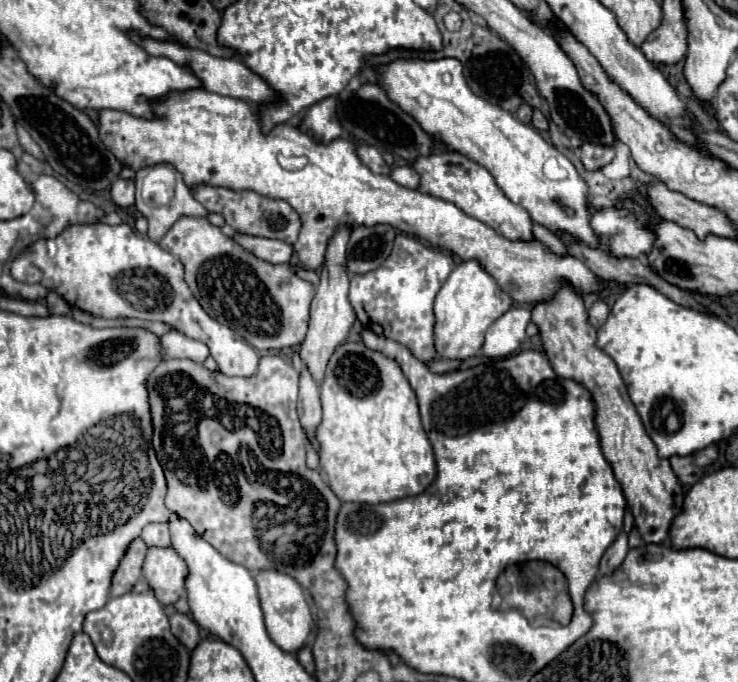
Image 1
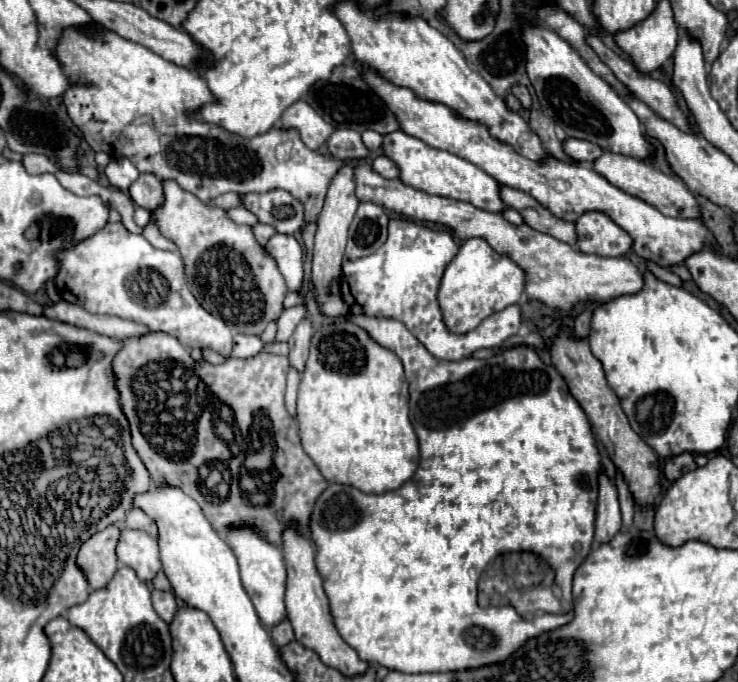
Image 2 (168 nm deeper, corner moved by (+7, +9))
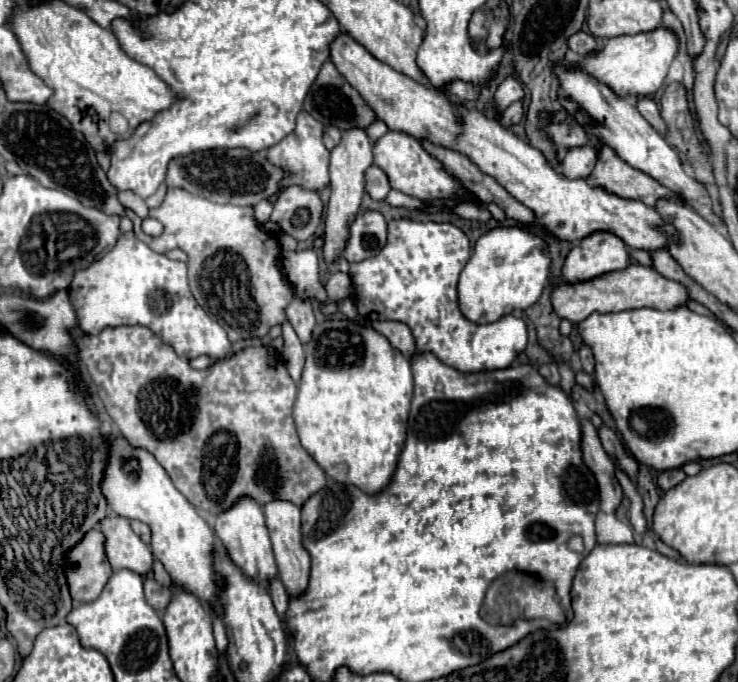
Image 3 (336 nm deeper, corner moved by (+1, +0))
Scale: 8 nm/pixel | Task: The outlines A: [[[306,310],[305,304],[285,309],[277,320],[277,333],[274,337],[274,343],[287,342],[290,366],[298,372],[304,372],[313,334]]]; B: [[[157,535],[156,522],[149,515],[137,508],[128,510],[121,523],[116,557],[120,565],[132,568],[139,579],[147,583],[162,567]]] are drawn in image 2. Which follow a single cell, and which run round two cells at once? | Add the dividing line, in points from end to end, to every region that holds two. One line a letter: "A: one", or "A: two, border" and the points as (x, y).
A: two, border (307, 317), (304, 317), (296, 325), (287, 341)
B: two, border (121, 525), (144, 530), (151, 536), (156, 537)

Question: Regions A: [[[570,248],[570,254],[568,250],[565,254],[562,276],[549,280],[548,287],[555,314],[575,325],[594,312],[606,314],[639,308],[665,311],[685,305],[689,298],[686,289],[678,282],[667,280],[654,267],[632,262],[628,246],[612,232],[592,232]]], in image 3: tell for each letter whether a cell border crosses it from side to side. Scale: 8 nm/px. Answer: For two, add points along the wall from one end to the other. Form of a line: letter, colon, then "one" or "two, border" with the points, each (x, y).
A: two, border (631, 261), (621, 269), (606, 271), (588, 279), (569, 281), (562, 277)

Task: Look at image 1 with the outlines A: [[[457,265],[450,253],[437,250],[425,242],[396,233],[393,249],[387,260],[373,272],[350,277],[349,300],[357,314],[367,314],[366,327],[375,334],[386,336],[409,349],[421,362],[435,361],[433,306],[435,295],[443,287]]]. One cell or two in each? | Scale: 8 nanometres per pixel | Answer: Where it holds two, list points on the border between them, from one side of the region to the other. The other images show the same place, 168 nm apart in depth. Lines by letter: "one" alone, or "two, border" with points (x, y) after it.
A: one

